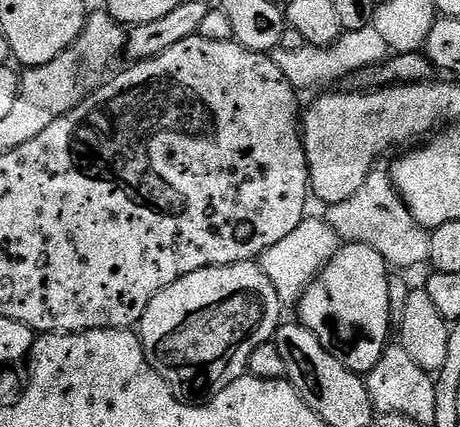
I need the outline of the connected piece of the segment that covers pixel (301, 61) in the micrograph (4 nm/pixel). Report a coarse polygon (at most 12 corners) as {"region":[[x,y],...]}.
{"region":[[375,26],[345,30],[335,46],[295,52],[274,64],[297,92],[351,79],[390,56]]}

